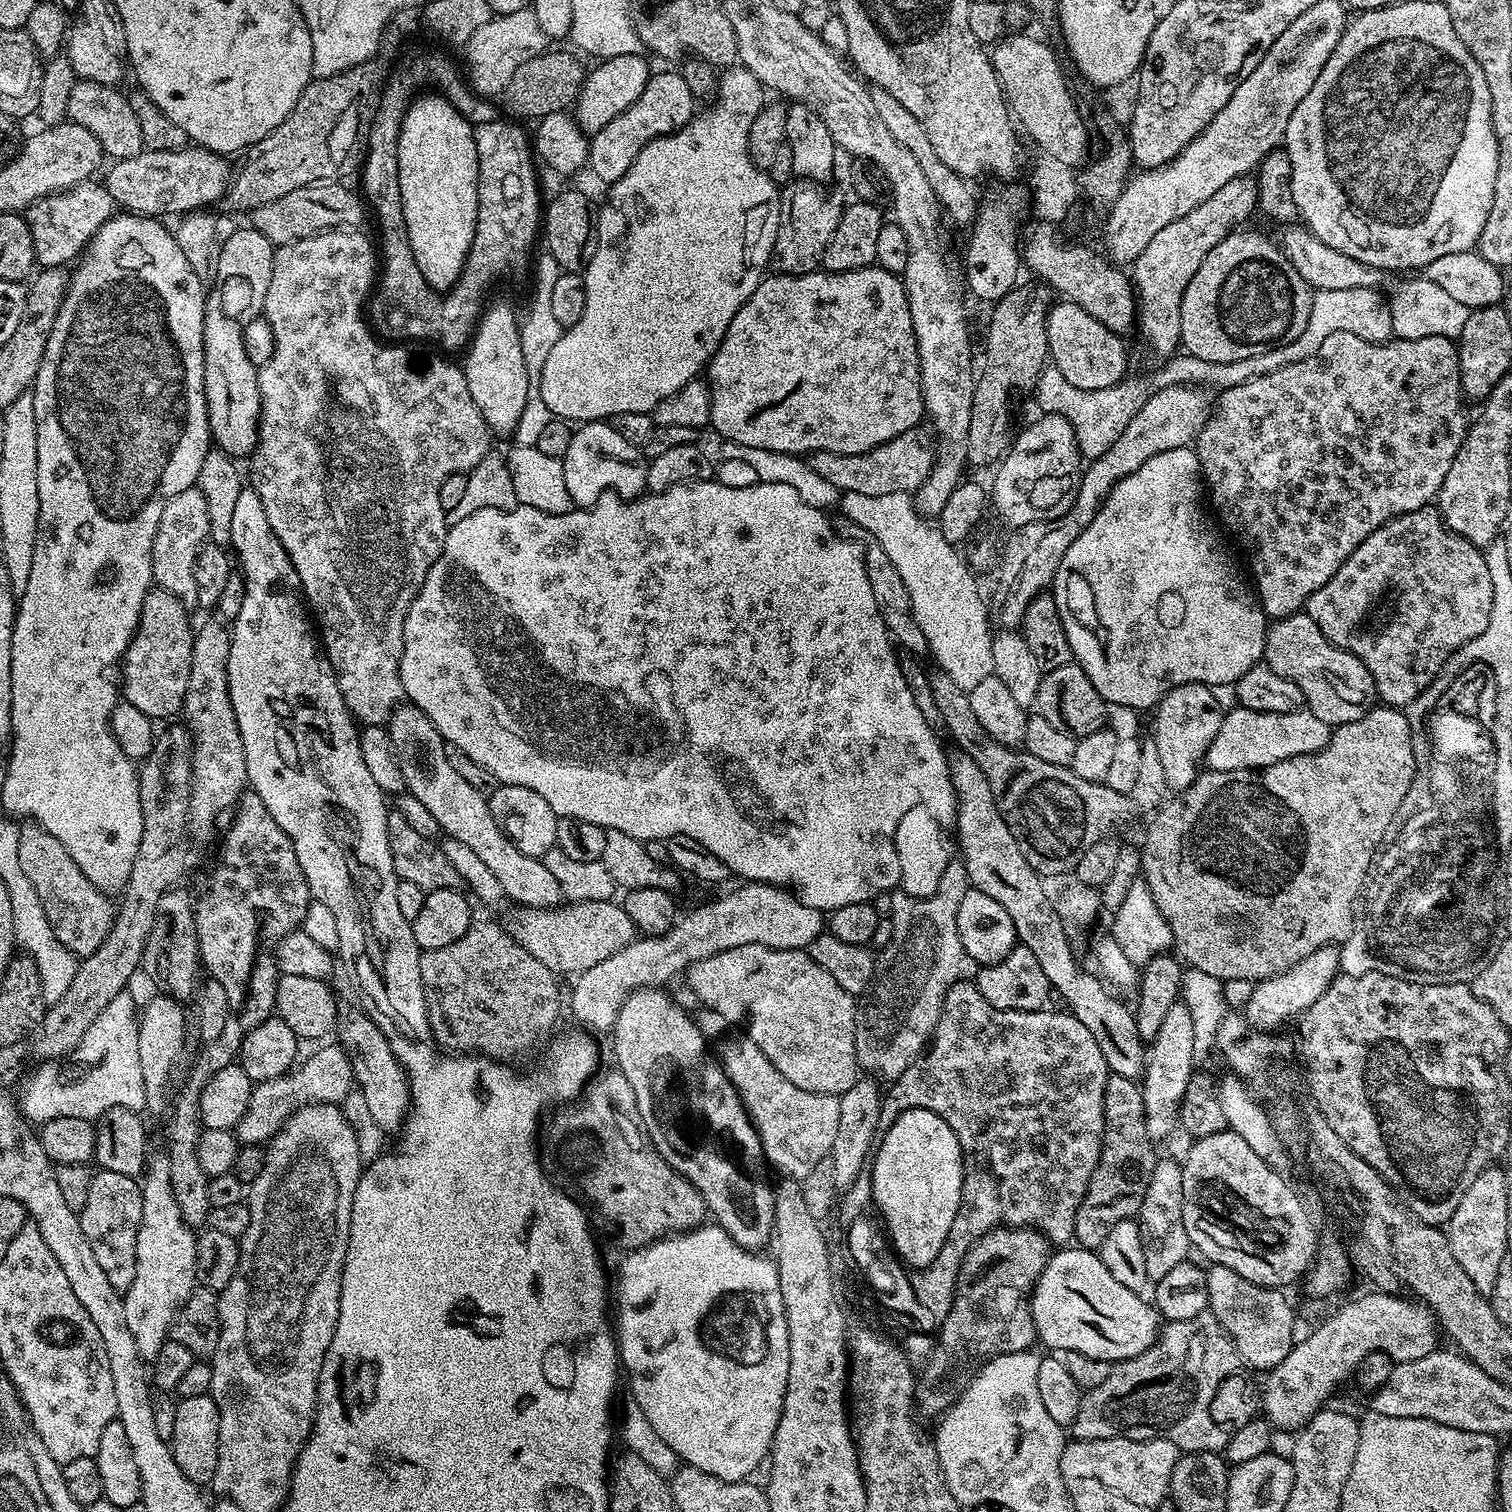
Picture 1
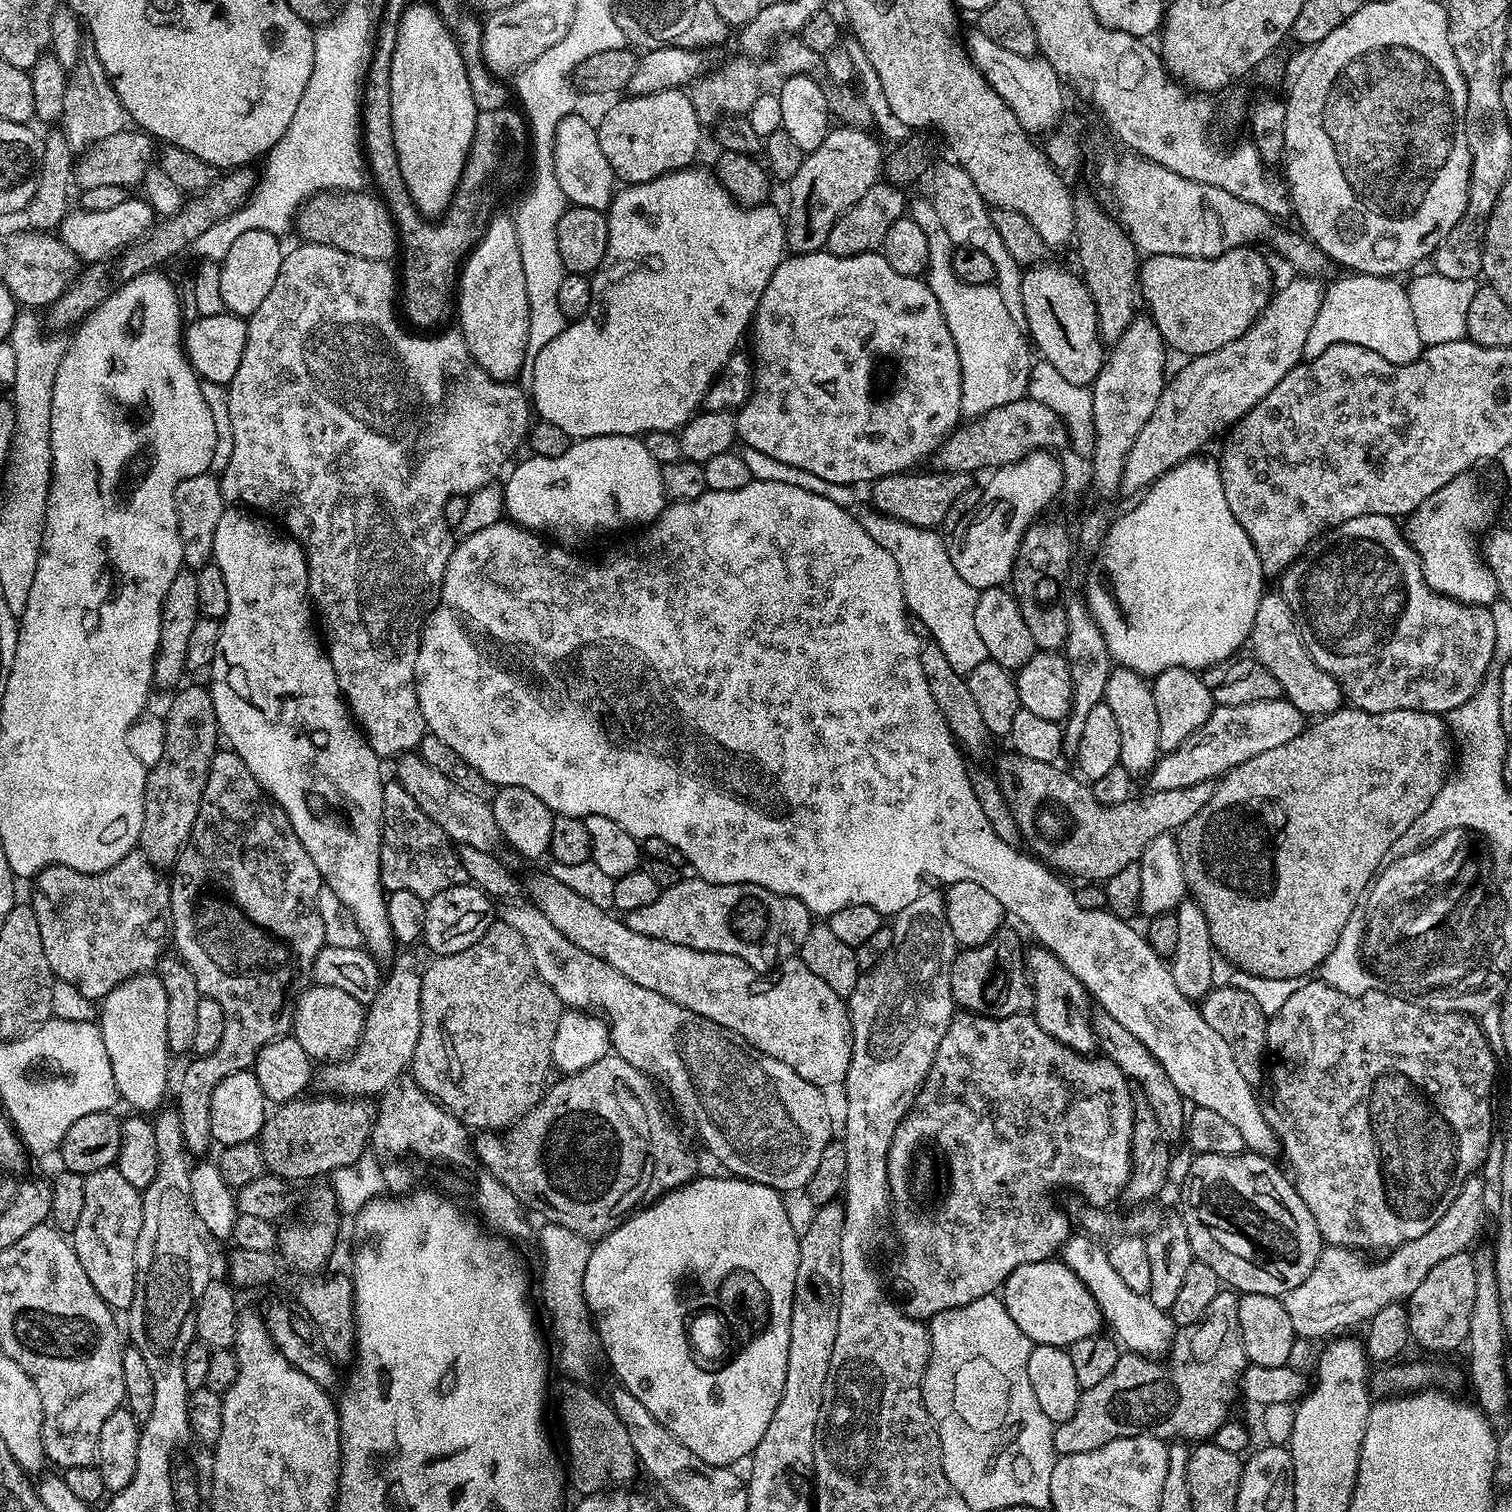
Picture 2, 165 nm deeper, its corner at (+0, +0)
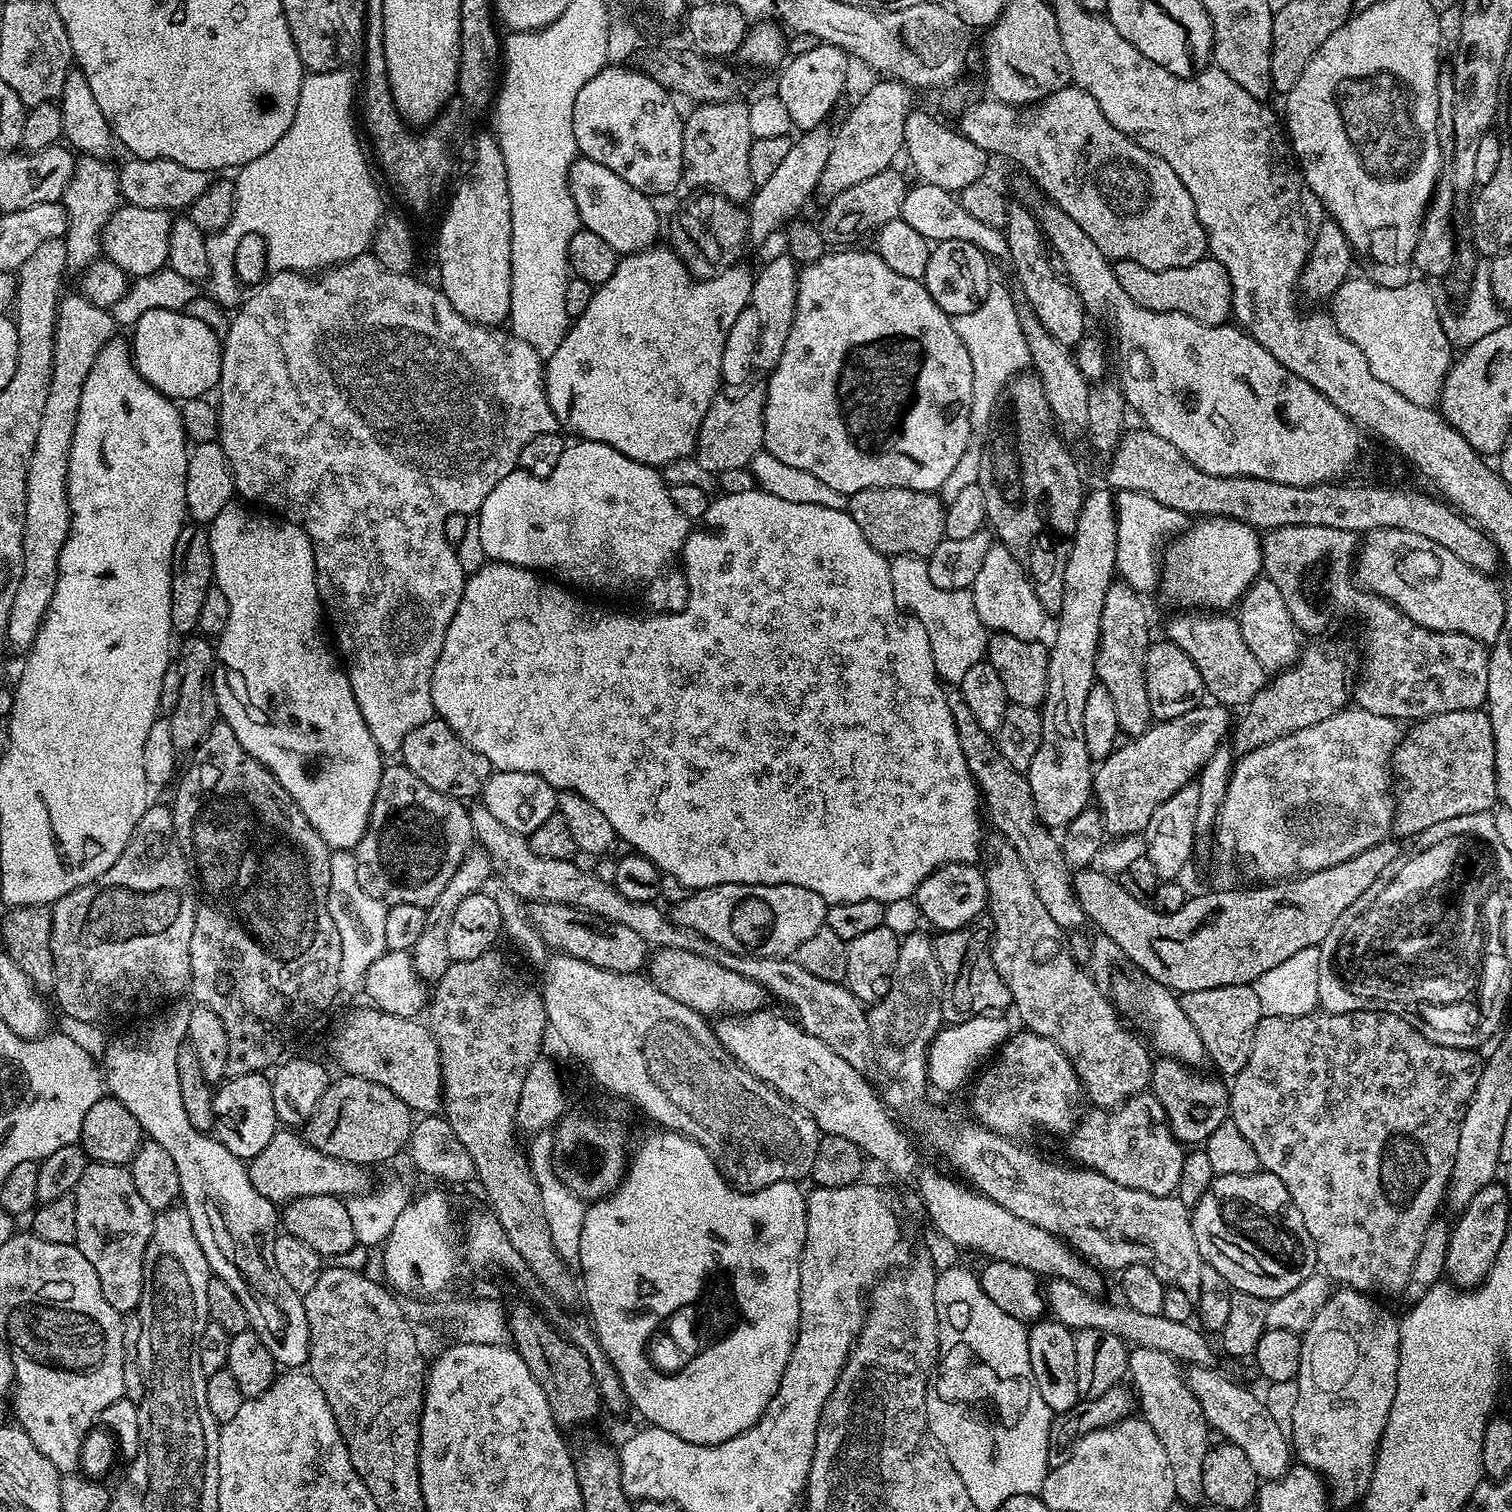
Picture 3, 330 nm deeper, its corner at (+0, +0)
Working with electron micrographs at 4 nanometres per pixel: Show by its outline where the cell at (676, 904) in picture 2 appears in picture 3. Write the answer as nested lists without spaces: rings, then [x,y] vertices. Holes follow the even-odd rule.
[[[719,884],[713,888],[698,888],[689,891],[682,902],[671,909],[672,921],[680,928],[697,932],[708,941],[713,949],[720,952],[732,952],[736,956],[779,956],[791,957],[813,934],[826,927],[824,919],[828,913],[828,905],[814,890],[806,890],[806,886],[790,886],[789,884]]]

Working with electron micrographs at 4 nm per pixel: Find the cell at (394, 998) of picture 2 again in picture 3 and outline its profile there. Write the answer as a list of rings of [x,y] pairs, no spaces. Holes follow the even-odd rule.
[[[473,846],[462,858],[454,878],[450,878],[450,882],[446,882],[446,890],[442,890],[442,894],[438,894],[438,898],[434,898],[434,902],[428,905],[426,926],[423,927],[418,942],[414,942],[410,953],[414,970],[419,974],[421,980],[435,982],[442,978],[442,974],[446,974],[446,970],[453,961],[449,947],[446,946],[446,936],[450,922],[454,919],[454,912],[458,910],[459,904],[469,898],[470,895],[485,891],[489,887],[488,879],[493,879],[493,876],[494,869],[488,857],[488,851],[482,847]]]

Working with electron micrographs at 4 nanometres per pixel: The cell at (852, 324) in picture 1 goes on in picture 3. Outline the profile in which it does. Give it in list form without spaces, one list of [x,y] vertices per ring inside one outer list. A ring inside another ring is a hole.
[[[828,250],[818,262],[803,265],[796,277],[796,313],[790,326],[790,338],[786,338],[786,350],[778,358],[778,366],[766,380],[764,394],[764,448],[774,458],[814,474],[818,482],[826,482],[830,490],[838,490],[850,497],[856,491],[874,487],[908,487],[910,490],[935,493],[946,482],[946,477],[954,471],[958,458],[966,452],[968,440],[972,437],[970,426],[970,394],[974,390],[974,370],[970,366],[970,353],[962,346],[962,338],[952,325],[952,317],[947,316],[930,298],[923,282],[905,278],[890,270],[886,262],[875,250]]]

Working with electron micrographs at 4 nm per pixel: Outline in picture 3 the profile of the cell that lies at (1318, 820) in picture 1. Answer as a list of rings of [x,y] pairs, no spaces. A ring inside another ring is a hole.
[[[1454,710],[1437,716],[1427,716],[1425,720],[1415,721],[1412,728],[1403,733],[1394,757],[1394,772],[1404,783],[1405,792],[1398,796],[1394,832],[1397,837],[1415,837],[1428,832],[1430,826],[1458,818],[1466,814],[1487,812],[1496,803],[1496,774],[1494,734],[1491,733],[1490,718],[1487,711]]]

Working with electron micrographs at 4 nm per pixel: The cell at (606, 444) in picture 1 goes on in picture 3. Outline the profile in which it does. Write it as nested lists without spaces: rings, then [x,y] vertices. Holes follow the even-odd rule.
[[[580,440],[572,443],[565,447],[562,458],[558,461],[558,466],[554,466],[552,473],[544,480],[534,478],[529,472],[517,470],[506,474],[506,478],[502,478],[502,482],[498,482],[498,486],[494,486],[494,490],[490,490],[490,494],[486,494],[486,502],[482,502],[478,517],[481,522],[479,533],[482,538],[482,549],[485,550],[487,559],[501,564],[513,564],[519,568],[531,568],[540,574],[553,572],[554,575],[561,576],[561,578],[556,577],[561,581],[569,580],[569,582],[564,581],[569,585],[581,584],[584,588],[601,588],[604,592],[636,592],[640,588],[645,602],[652,607],[649,609],[653,613],[682,611],[688,604],[688,581],[685,580],[683,571],[677,565],[675,568],[672,563],[675,560],[677,563],[678,557],[683,553],[684,543],[690,531],[690,522],[679,512],[678,506],[674,506],[674,498],[670,498],[669,485],[665,484],[663,475],[653,465],[634,462],[602,442]]]

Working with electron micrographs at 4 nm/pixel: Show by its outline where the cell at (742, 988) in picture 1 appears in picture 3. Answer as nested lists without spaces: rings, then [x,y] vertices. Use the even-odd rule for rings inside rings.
[[[656,948],[647,961],[646,975],[662,994],[670,994],[674,1002],[690,1006],[690,1010],[705,1018],[743,1016],[765,1007],[766,993],[761,984],[722,966],[719,959],[711,955],[703,956],[681,948]]]

